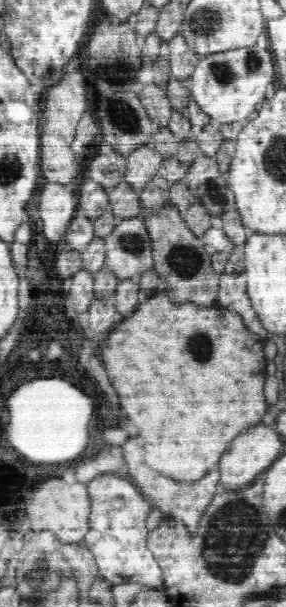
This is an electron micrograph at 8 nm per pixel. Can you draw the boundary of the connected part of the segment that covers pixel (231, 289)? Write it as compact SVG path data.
M237 273L220 274L220 285L218 290L218 302L217 304L239 313L243 319L243 324L254 333L269 339L269 331L265 330L265 327L261 326L261 320L257 318L255 309L251 305L251 299L247 292L239 291L237 284L235 284L235 278Z

